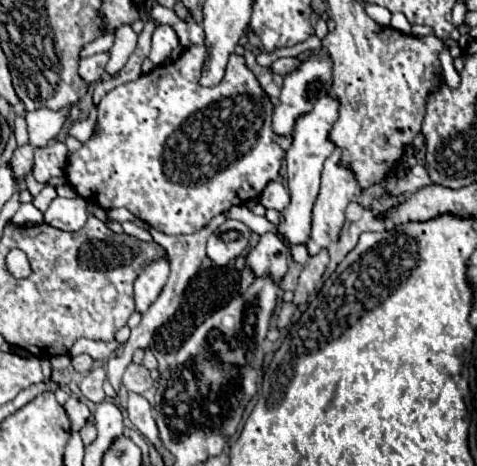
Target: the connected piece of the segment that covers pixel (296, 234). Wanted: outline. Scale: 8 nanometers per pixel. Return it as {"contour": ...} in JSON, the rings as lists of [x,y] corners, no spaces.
{"contour":[[[323,96],[313,104],[313,110],[307,114],[301,114],[295,120],[293,128],[293,142],[287,150],[287,188],[291,192],[291,204],[281,212],[285,216],[285,222],[279,224],[279,230],[287,236],[291,244],[305,244],[311,232],[311,208],[319,194],[319,176],[323,170],[323,162],[331,156],[335,146],[329,142],[331,126],[335,124],[339,116],[339,102],[331,96]]]}

